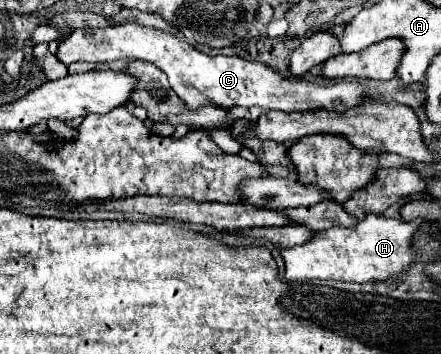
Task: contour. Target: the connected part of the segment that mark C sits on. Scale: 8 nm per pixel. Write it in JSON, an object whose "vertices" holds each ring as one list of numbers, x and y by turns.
{"vertices":[[136,23,110,25,104,29,92,29,92,27,76,29,68,39,60,41,56,57,64,65,70,65,76,61,110,63,116,59,142,59,142,61,154,63,158,69,162,69,168,75,170,87,186,103,188,109,198,109,202,105,214,103,220,109,256,105,264,111,284,111,284,113,318,111,318,109,346,111,350,107,356,107,368,101,360,97,364,89,358,83,336,81,330,85,314,85,306,79,296,79,296,77,284,79,264,63,254,63,254,61,228,57,228,55,210,57,166,31,158,31,154,27,142,27]]}

